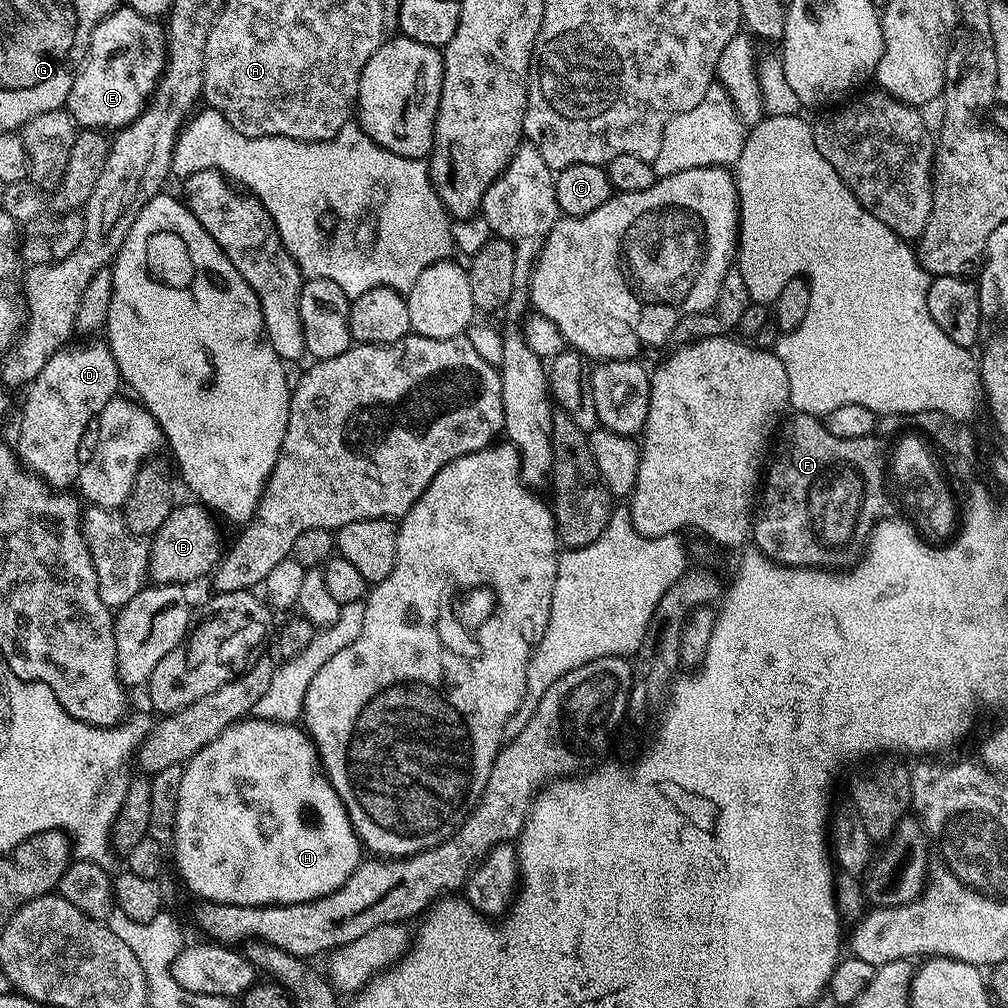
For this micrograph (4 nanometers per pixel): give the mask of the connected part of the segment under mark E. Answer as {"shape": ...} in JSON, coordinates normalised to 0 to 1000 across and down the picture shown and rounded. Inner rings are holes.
{"shape":[[[120,6],[96,26],[89,38],[87,55],[83,57],[67,94],[65,110],[83,129],[118,129],[139,116],[151,92],[155,90],[165,63],[165,32],[154,19],[137,14],[133,9]]]}

